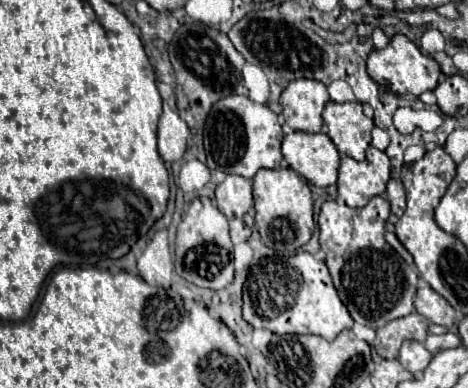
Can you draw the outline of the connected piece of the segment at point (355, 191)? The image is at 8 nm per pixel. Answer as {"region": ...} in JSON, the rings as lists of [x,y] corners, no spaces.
{"region":[[[376,147],[366,149],[366,159],[356,161],[352,157],[342,157],[340,167],[338,167],[338,197],[348,205],[348,207],[364,207],[372,197],[382,195],[386,191],[386,183],[390,179],[390,159],[384,151]]]}

